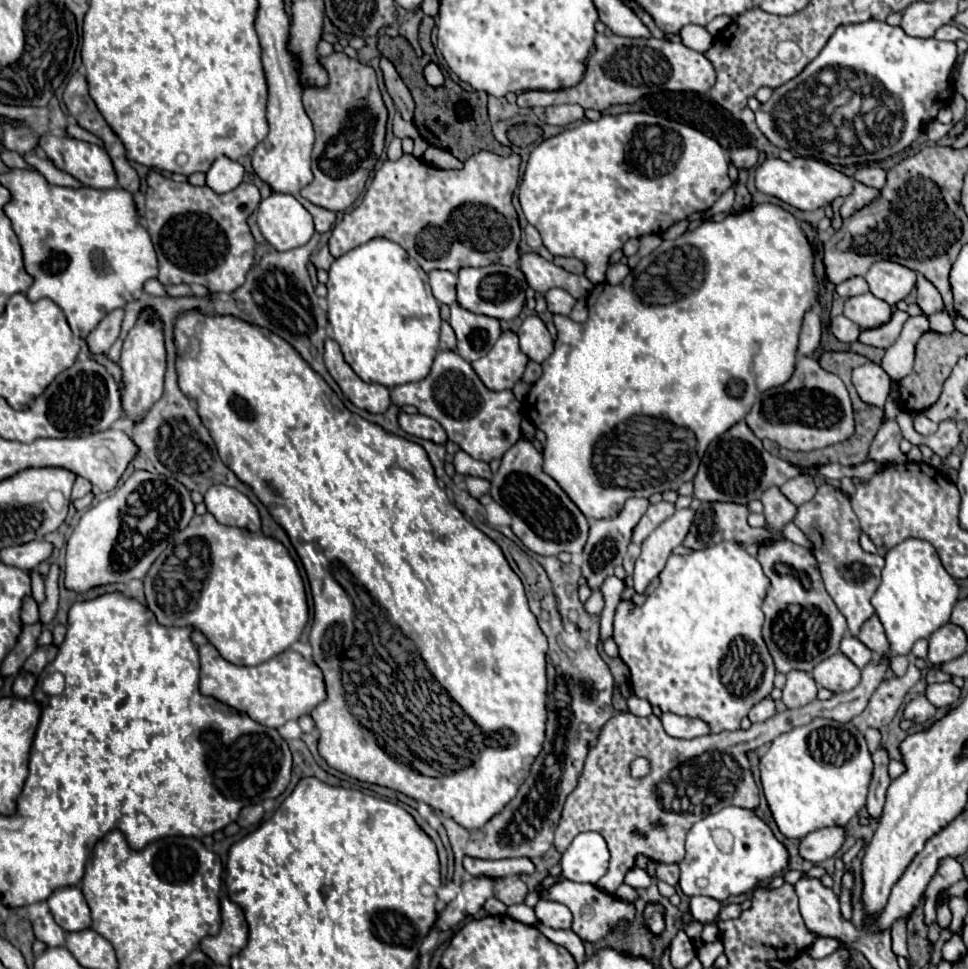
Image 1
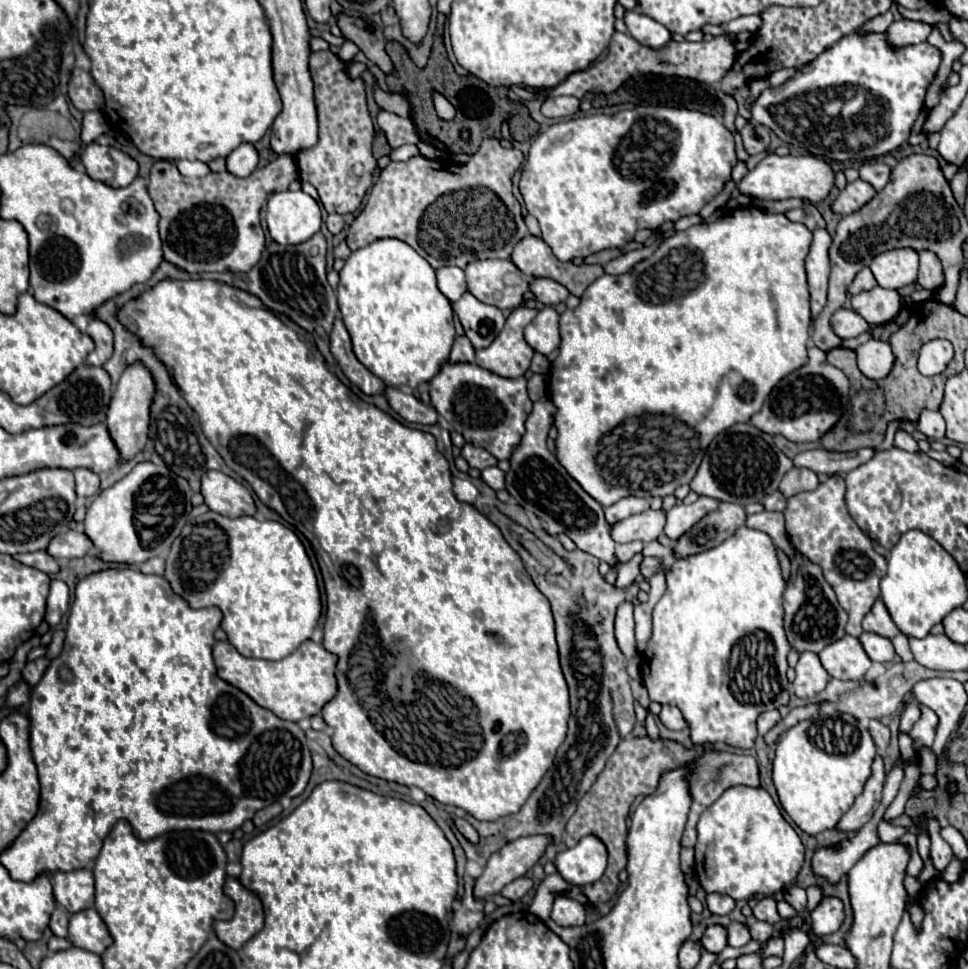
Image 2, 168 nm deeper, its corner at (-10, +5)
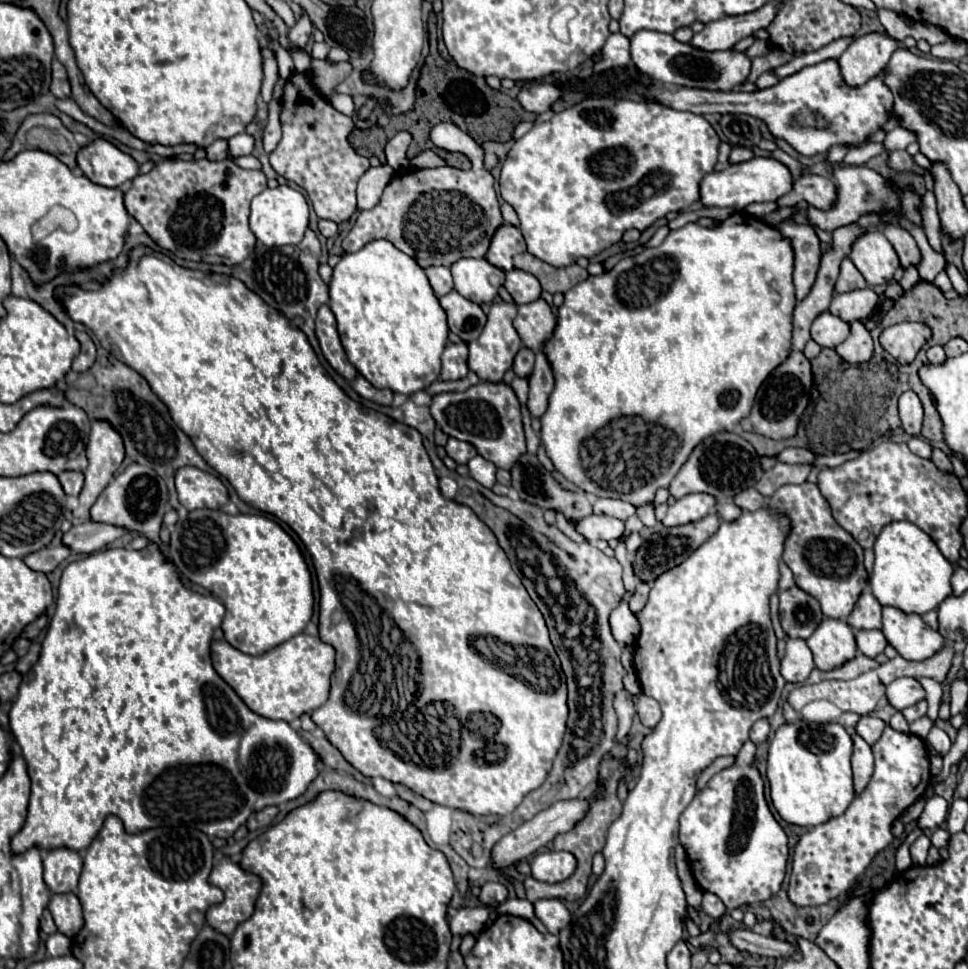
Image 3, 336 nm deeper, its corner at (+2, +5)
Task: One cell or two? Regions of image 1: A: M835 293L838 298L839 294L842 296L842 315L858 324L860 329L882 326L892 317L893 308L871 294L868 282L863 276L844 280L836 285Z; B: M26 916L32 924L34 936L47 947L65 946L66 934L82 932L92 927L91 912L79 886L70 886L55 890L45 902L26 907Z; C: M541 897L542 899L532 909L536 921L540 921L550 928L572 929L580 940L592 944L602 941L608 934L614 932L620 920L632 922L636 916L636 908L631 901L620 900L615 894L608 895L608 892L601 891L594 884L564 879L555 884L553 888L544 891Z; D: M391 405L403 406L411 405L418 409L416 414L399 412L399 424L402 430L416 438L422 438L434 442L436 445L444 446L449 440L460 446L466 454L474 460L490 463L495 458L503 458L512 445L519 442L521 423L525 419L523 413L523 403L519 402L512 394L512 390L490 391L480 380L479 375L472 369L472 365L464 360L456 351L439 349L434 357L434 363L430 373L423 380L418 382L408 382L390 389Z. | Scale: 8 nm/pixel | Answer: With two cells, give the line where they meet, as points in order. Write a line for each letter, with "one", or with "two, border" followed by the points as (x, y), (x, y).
A: two, border (869, 291), (855, 295), (842, 300)
B: two, border (46, 901), (45, 903), (53, 920), (66, 933)
C: two, border (542, 898), (553, 898), (561, 902), (569, 910), (572, 916), (571, 928)
D: two, border (418, 413), (434, 419), (444, 430), (448, 440)

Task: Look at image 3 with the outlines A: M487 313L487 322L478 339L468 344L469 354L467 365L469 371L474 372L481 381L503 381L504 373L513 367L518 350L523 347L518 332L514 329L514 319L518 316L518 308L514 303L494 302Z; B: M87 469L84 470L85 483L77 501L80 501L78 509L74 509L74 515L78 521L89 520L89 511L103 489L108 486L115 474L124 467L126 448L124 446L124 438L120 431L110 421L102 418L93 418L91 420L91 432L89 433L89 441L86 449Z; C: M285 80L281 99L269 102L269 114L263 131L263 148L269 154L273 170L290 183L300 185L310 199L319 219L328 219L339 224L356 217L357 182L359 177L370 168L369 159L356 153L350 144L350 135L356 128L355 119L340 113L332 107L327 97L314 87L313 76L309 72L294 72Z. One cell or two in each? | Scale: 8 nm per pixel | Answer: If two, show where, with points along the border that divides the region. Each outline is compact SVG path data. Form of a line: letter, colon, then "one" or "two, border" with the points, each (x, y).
A: one
B: one
C: two, border (280, 100), (278, 120), (281, 135), (275, 147), (268, 153)

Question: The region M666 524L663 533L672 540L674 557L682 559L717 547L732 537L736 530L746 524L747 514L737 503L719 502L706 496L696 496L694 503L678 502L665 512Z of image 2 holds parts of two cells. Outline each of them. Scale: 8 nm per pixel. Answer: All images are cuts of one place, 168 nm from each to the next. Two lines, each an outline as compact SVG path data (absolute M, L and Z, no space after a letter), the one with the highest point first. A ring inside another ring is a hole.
M696 496L694 503L685 505L678 502L670 511L665 512L666 524L663 533L673 542L685 535L700 519L719 506L719 501L706 496Z
M719 502L715 511L705 515L685 535L672 543L674 557L676 560L682 559L717 547L746 524L746 520L747 514L741 505Z

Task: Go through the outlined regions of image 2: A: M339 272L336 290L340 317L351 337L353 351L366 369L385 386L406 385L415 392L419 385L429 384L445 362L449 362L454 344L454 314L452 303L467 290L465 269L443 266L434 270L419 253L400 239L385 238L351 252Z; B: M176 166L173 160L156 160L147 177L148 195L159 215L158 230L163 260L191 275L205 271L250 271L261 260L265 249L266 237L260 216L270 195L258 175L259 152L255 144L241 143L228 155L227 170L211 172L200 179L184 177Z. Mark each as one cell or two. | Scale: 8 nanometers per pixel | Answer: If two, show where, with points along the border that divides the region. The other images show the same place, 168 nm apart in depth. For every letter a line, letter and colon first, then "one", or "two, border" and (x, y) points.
A: two, border (435, 270), (437, 288), (452, 302)
B: two, border (226, 170), (242, 177), (256, 170)

